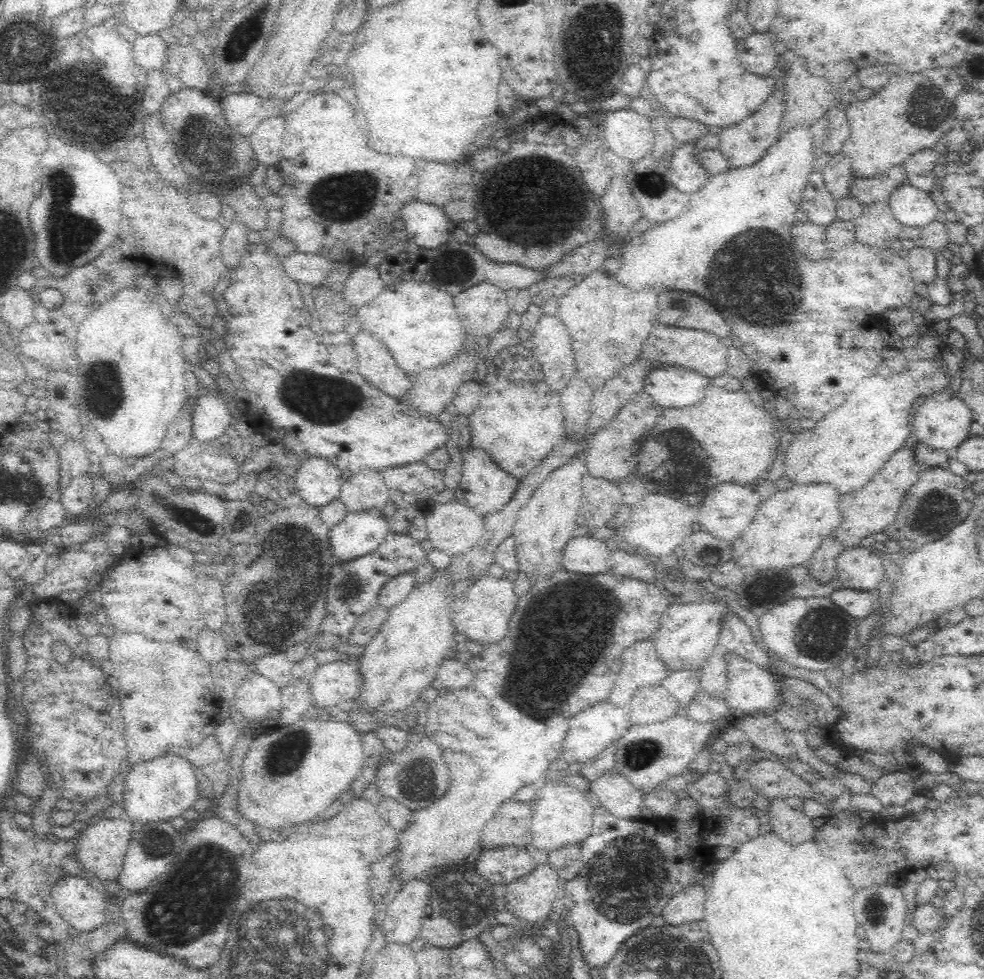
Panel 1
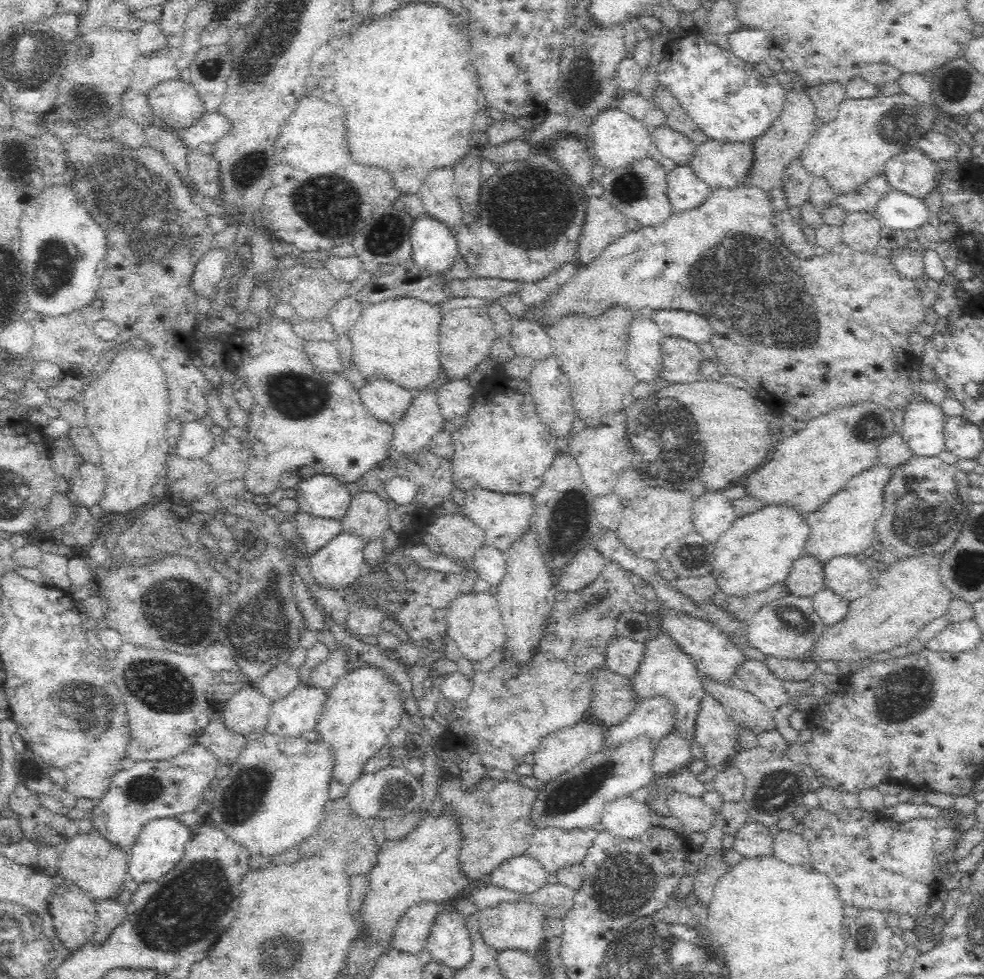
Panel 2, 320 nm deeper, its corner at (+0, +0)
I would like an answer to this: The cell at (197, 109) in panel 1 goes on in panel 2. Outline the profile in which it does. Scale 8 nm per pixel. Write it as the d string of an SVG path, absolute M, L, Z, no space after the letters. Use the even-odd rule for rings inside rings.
M180 79L159 85L147 98L157 123L174 133L194 126L206 114L198 91Z

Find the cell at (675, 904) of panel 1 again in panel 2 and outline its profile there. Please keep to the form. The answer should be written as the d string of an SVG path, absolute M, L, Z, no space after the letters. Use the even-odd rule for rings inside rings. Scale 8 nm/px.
M697 848L689 854L687 862L697 868L693 880L693 896L695 896L699 904L707 907L712 898L717 880L723 874L726 874L726 871L730 870L731 866L724 861L721 853L706 855L699 852Z

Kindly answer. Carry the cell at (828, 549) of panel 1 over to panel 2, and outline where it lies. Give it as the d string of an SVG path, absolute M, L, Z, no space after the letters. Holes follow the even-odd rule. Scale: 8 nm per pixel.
M805 554L797 562L794 562L789 578L786 578L782 584L790 590L793 596L812 598L827 588L824 564L817 556Z

